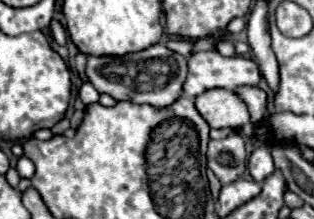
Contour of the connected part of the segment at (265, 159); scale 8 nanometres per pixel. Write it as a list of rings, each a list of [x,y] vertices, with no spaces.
[[[257,147],[251,157],[249,157],[249,173],[257,183],[263,183],[271,173],[275,171],[273,167],[273,157],[267,147]]]

